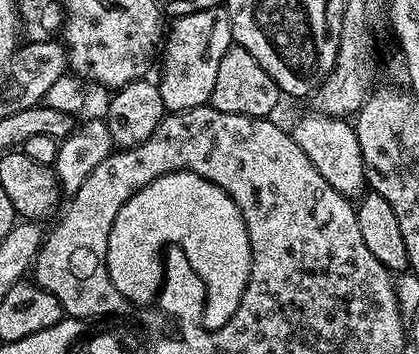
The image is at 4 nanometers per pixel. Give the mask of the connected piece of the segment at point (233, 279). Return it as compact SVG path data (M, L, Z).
M183 171L167 173L142 187L142 191L121 207L114 219L114 227L110 227L106 247L108 269L118 265L120 241L124 241L126 235L130 235L132 243L150 241L152 245L158 245L158 249L160 241L180 241L180 245L188 249L189 257L193 257L195 265L201 268L200 276L206 275L211 284L208 321L216 321L216 329L226 324L234 311L238 311L238 303L242 303L242 295L250 279L250 235L246 231L242 211L238 211L234 199L230 199L222 187L202 179L202 175Z

